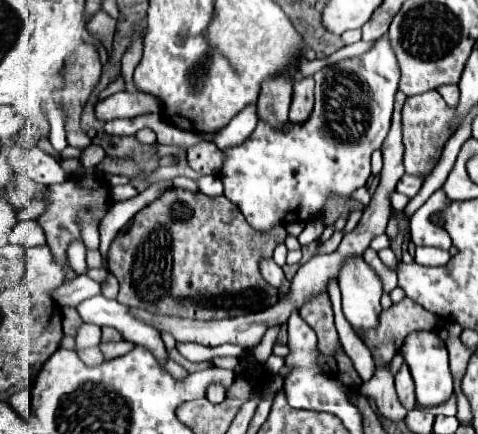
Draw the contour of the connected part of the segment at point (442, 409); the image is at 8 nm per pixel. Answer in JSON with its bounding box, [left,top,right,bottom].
[420,393,457,416]

